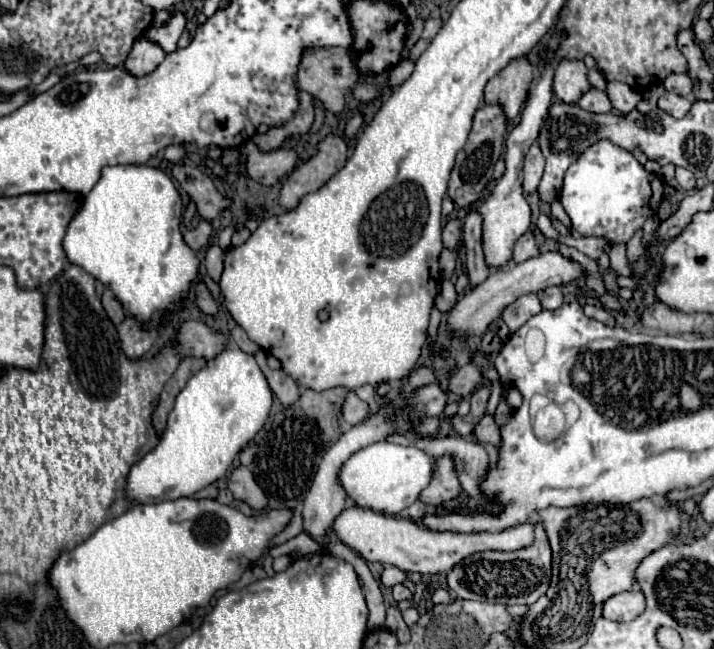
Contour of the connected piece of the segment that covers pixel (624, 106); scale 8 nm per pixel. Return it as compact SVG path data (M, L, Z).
M609 82L607 84L607 96L611 100L611 106L615 110L619 110L621 114L629 114L631 110L635 110L635 106L641 100L641 94L623 82Z

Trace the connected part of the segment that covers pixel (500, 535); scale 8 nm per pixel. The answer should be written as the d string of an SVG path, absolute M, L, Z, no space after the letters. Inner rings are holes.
M347 506L335 518L333 532L343 544L347 544L351 550L361 554L367 562L381 562L381 564L397 566L405 572L419 572L419 574L435 574L435 572L445 574L469 554L483 552L483 550L519 550L533 542L531 522L511 526L503 532L461 534L461 532L431 530L411 520L403 520L399 516L389 516L389 514L379 514L373 510L359 508L359 506Z

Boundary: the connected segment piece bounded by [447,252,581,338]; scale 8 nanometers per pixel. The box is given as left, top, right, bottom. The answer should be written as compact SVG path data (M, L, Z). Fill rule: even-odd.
M543 252L537 258L531 258L527 262L521 264L511 264L505 270L499 272L491 272L489 278L467 290L465 296L455 304L455 308L449 314L449 328L453 330L453 334L461 334L463 338L469 338L473 334L483 334L487 330L487 326L497 320L501 316L501 312L515 302L519 296L523 294L537 294L539 290L545 290L547 286L557 286L557 284L567 284L575 278L581 276L581 268L579 264L563 258L559 252Z

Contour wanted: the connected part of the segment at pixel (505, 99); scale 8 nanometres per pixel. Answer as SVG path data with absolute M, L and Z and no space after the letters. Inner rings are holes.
M515 58L487 82L485 102L499 104L503 108L507 126L511 126L511 122L519 116L533 78L533 66L529 60Z

